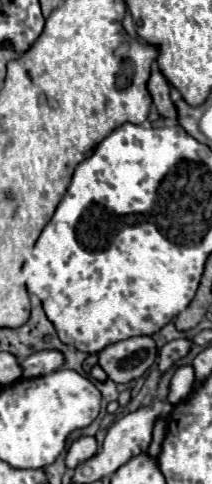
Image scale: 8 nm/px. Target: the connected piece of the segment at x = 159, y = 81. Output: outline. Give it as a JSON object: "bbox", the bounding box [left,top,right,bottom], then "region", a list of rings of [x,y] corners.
{"bbox":[147,70,177,120],"region":[[[159,70],[151,72],[149,82],[147,82],[147,88],[149,88],[149,94],[151,94],[153,104],[157,106],[159,114],[165,116],[165,118],[175,120],[175,118],[177,118],[175,106],[173,106],[173,102],[171,102],[171,98],[169,98],[169,88],[171,88],[171,86],[169,86],[169,82],[165,80],[165,76],[163,76]]]}

